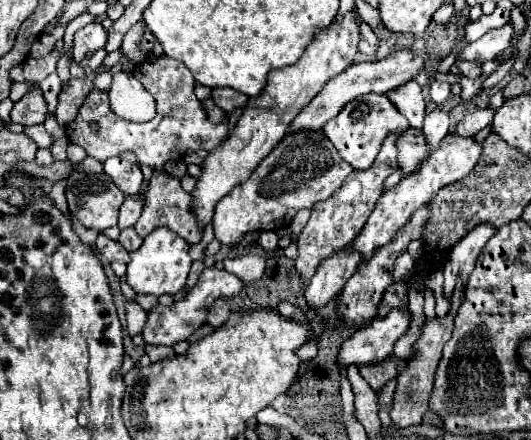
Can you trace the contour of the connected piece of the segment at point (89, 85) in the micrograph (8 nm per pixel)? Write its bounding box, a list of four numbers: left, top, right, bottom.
[57,66,107,128]

